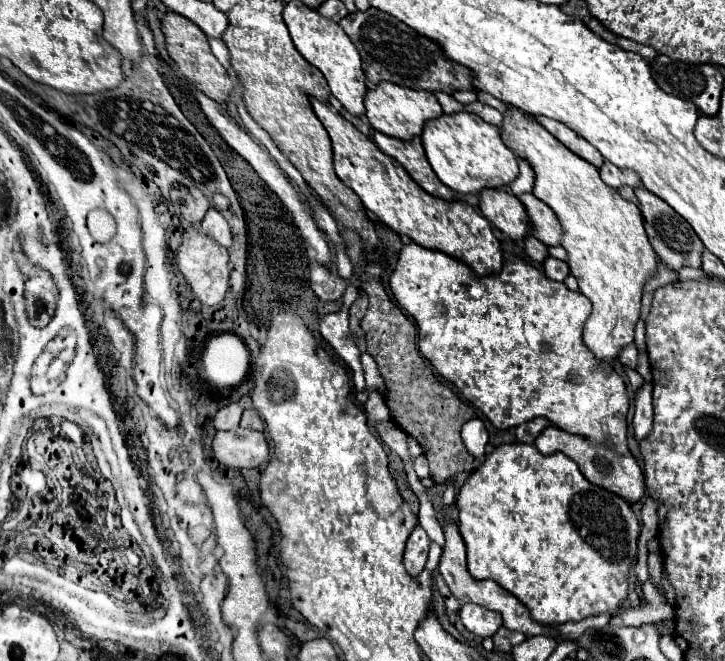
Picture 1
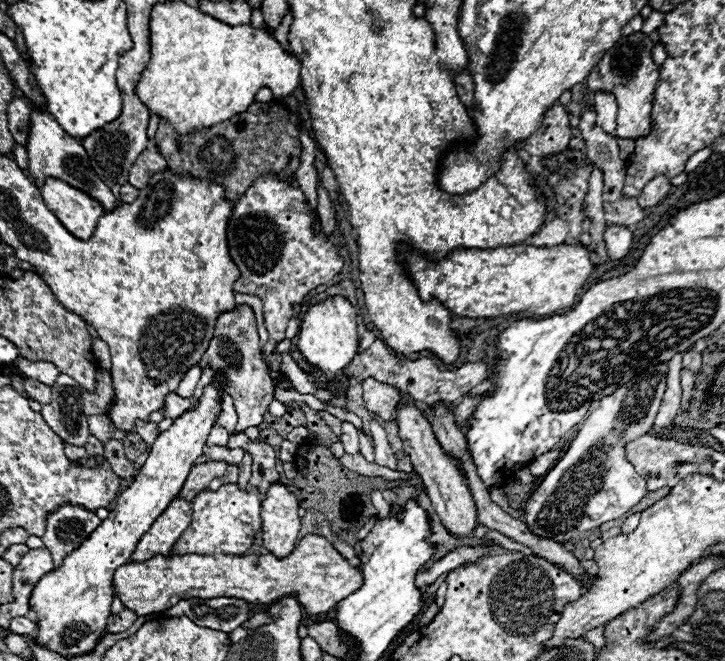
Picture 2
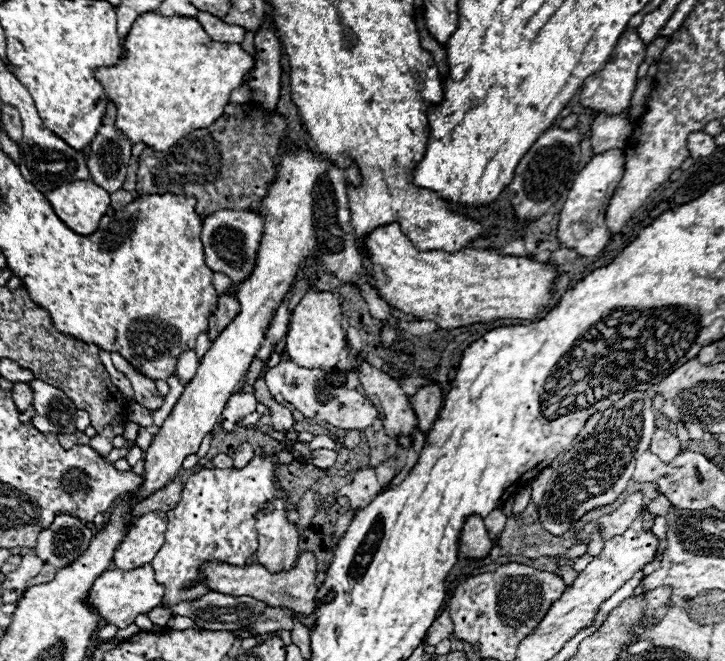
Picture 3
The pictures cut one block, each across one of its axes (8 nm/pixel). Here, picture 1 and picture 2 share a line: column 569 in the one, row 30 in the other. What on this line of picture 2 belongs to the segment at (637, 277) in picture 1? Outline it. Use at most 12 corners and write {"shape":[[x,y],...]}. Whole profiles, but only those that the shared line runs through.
{"shape":[[150,12],[136,96],[178,136],[284,100],[300,62],[268,30]]}

